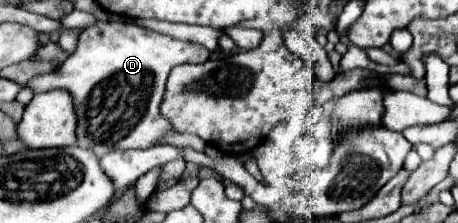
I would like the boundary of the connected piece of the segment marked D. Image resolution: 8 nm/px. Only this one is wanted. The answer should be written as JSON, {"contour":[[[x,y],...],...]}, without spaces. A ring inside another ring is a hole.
{"contour":[[[107,21],[107,23],[95,23],[93,27],[87,27],[79,35],[77,51],[73,55],[69,55],[61,67],[57,67],[53,73],[37,75],[37,77],[29,79],[25,87],[29,87],[35,93],[45,93],[45,91],[53,91],[53,89],[67,91],[73,97],[75,113],[79,117],[77,145],[83,149],[93,149],[97,157],[103,157],[105,153],[109,153],[113,149],[153,147],[167,133],[171,133],[173,131],[171,123],[159,111],[169,71],[183,63],[205,63],[207,59],[209,59],[209,51],[199,43],[175,39],[171,35],[149,31],[149,29],[143,29],[137,25]]]}

